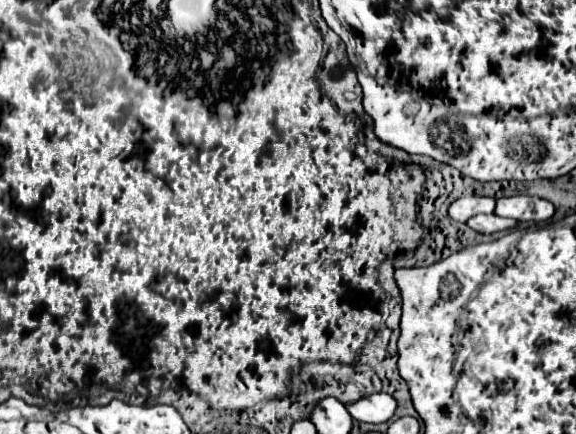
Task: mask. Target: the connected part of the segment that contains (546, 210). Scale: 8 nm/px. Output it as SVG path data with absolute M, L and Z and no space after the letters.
M511 196L511 198L499 198L495 206L497 216L513 218L513 220L533 220L543 222L553 216L553 204L549 200L537 198L537 196Z

